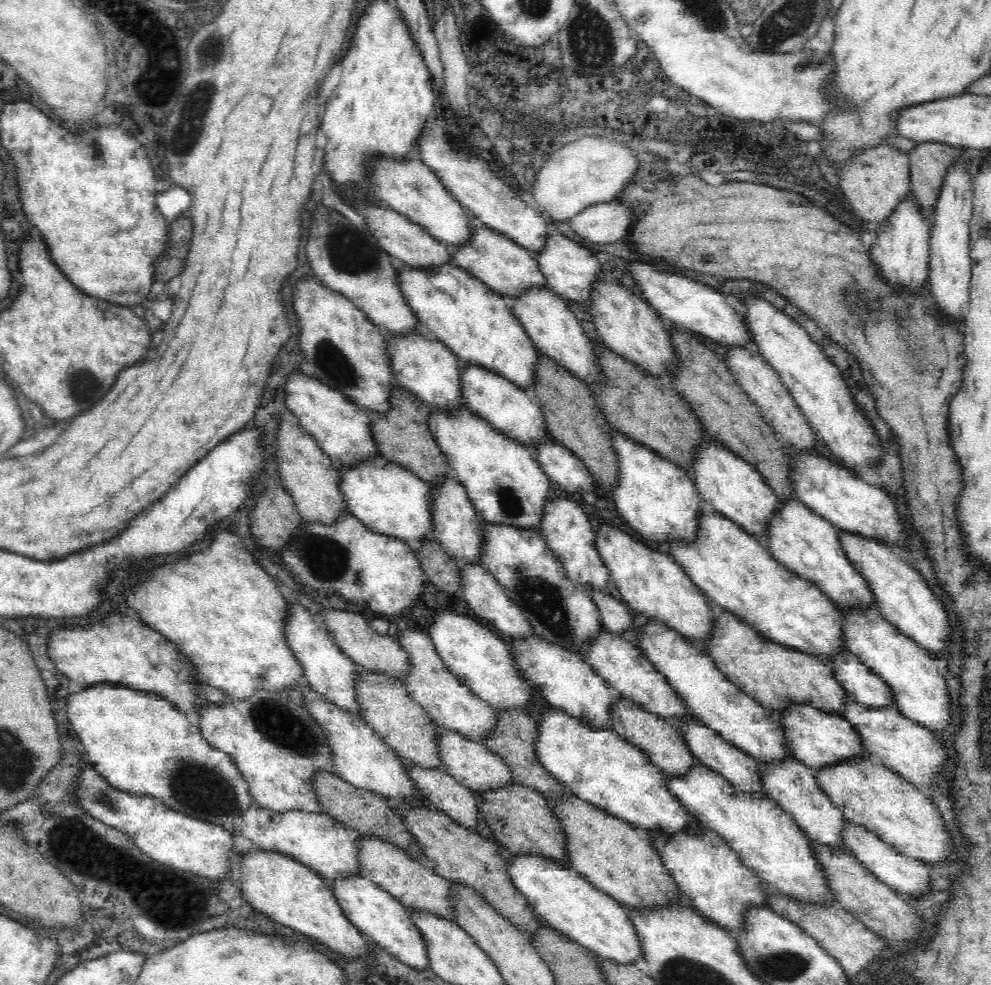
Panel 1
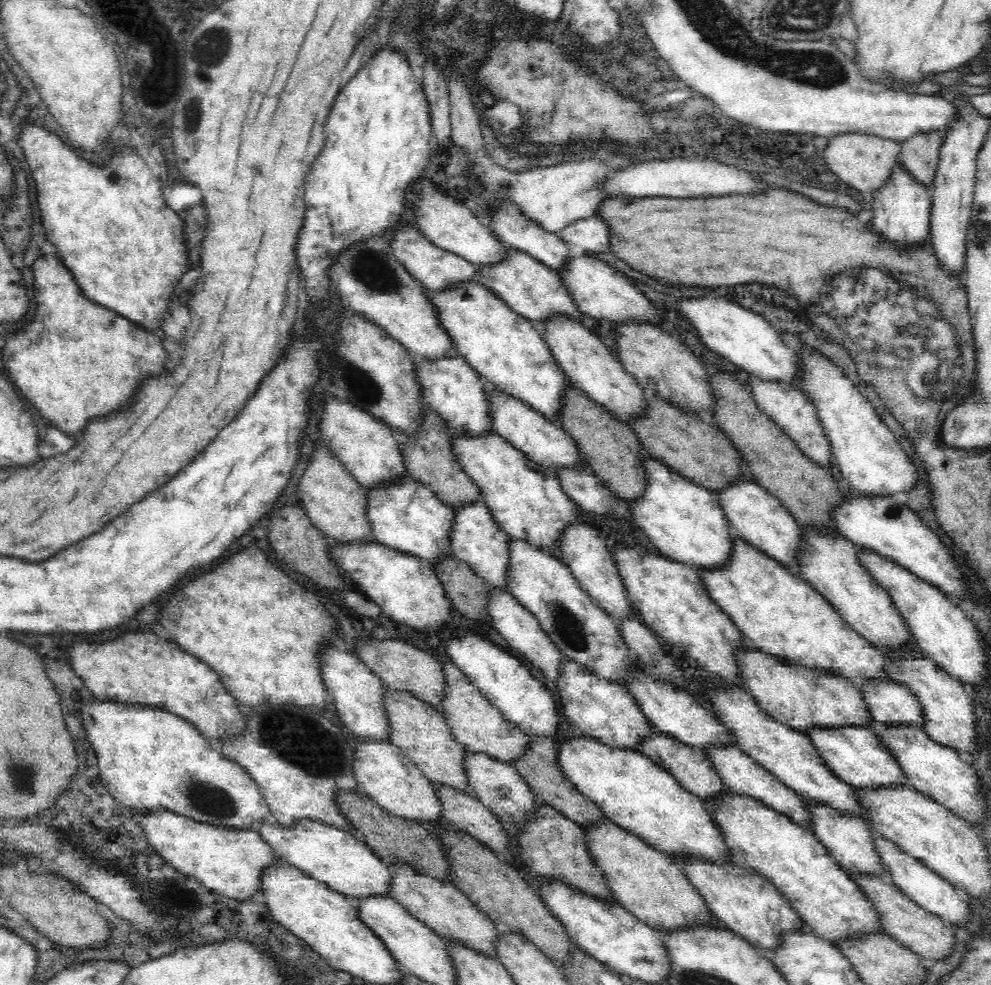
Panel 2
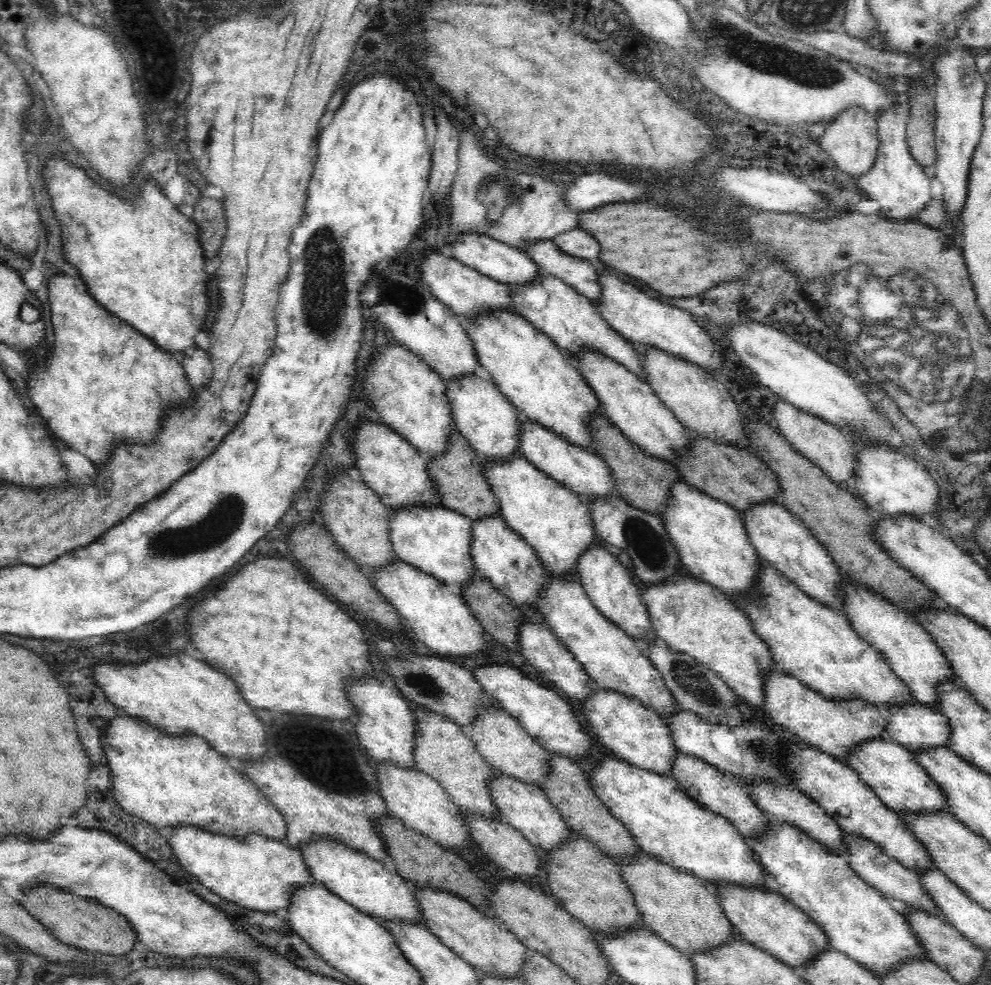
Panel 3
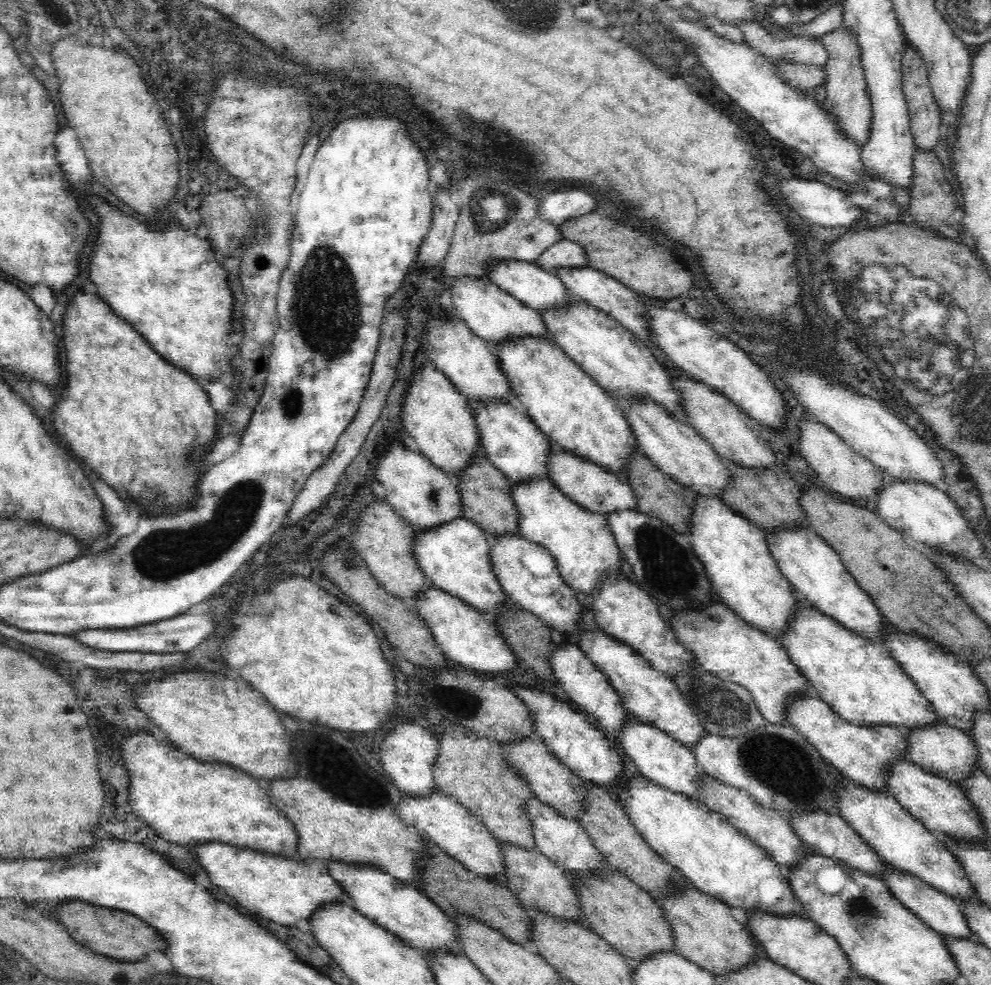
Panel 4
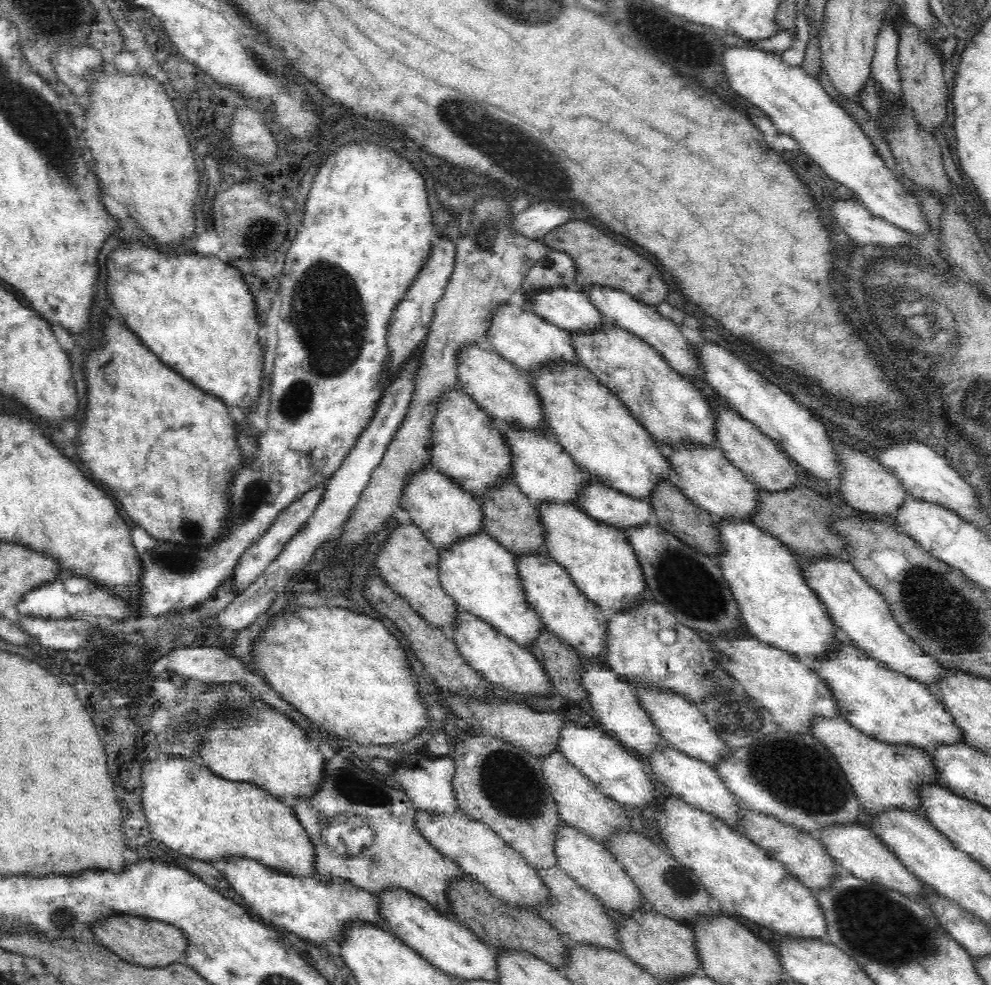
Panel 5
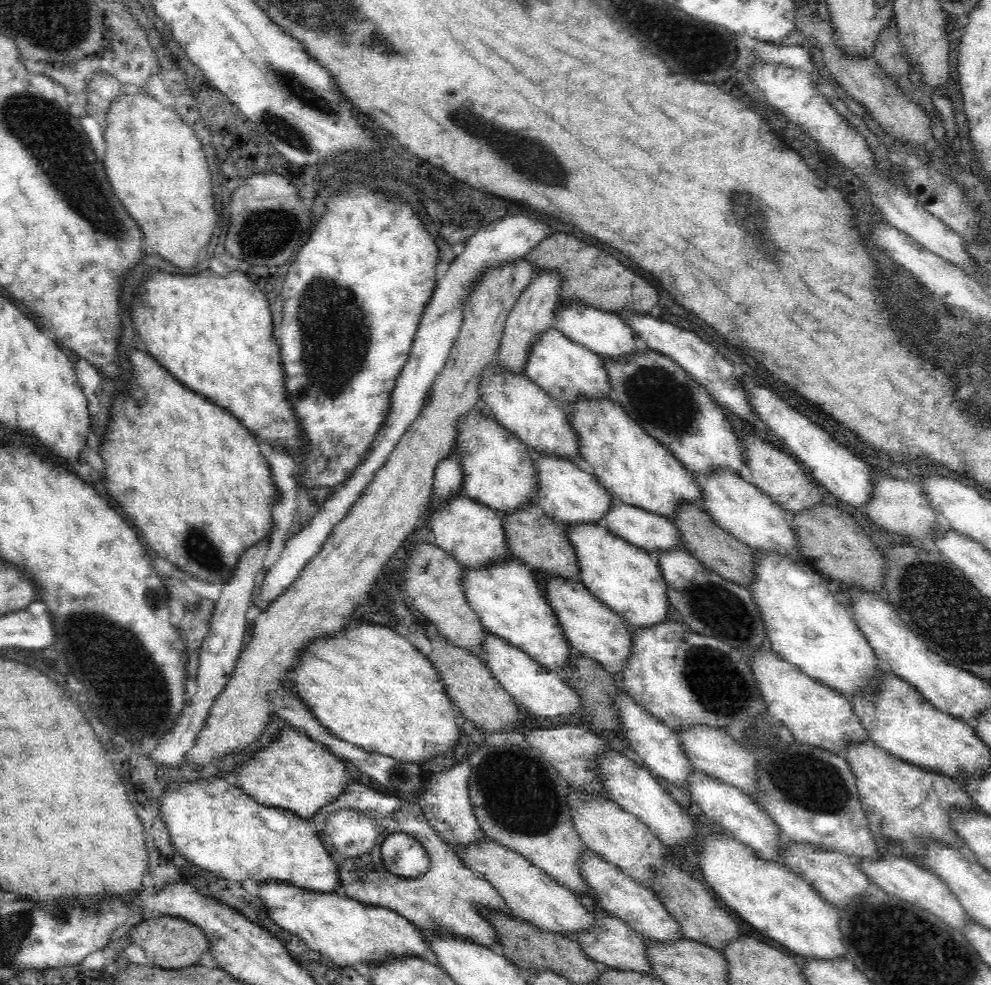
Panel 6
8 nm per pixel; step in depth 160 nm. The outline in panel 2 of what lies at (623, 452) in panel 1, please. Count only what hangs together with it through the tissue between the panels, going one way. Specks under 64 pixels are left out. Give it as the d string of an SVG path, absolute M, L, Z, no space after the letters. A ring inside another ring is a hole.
M652 458L645 460L646 488L639 499L630 502L631 516L638 528L642 528L650 542L662 556L678 561L680 564L694 566L697 570L710 571L710 568L721 567L730 558L733 551L731 531L727 528L727 518L723 508L714 498L714 493L700 485L695 485L680 473L675 473L664 463Z

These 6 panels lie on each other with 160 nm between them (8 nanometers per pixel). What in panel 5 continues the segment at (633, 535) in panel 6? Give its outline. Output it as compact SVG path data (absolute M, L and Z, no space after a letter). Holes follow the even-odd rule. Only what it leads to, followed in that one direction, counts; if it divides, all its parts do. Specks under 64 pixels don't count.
M594 477L579 492L577 506L594 520L624 531L626 528L656 523L648 500L626 495Z

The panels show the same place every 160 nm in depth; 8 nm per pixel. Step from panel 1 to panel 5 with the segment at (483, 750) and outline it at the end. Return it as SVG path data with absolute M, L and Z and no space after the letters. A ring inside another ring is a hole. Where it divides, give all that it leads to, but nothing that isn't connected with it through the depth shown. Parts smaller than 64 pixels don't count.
M564 824L558 828L557 839L553 846L557 856L557 867L563 869L582 888L593 894L600 904L606 905L606 908L629 915L643 905L641 902L645 899L644 895L623 870L623 866L616 862L607 847L596 843L586 833Z

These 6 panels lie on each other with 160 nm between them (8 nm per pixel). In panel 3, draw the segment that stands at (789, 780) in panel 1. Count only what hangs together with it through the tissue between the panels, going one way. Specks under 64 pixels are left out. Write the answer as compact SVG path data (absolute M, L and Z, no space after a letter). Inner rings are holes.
M844 834L845 848L847 848L848 863L854 870L855 874L860 876L866 884L873 886L878 892L881 892L885 897L893 903L905 908L918 908L918 911L926 911L931 916L941 918L943 924L950 925L950 921L942 915L938 906L935 906L931 896L927 894L918 875L909 868L902 866L896 859L888 856L877 844L864 839L864 837L854 837L850 839Z

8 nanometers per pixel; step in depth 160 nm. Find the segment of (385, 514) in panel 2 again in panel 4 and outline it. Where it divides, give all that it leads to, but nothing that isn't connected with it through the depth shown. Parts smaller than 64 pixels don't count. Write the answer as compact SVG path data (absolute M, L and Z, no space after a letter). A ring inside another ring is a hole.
M462 516L427 531L416 532L413 558L434 587L458 597L467 605L488 615L488 618L494 618L502 612L506 604L512 602L495 578L489 560L489 550L488 534L474 521Z

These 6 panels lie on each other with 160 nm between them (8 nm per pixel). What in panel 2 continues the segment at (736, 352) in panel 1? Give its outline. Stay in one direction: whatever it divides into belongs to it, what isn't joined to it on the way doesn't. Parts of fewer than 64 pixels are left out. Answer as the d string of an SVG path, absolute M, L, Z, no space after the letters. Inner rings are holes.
M750 376L750 388L757 407L764 410L769 419L774 421L810 460L818 463L820 467L831 468L834 463L831 458L830 442L817 418L817 410L811 406L809 400L806 400L802 392L798 392L792 385L762 380L756 376Z

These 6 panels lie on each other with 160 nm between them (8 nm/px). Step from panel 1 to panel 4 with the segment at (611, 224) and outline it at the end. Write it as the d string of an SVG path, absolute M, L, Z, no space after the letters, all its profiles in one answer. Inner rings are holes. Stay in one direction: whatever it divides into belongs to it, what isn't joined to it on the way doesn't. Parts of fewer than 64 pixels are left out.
M560 239L542 252L534 263L546 272L557 274L558 268L586 266L586 252L576 241Z

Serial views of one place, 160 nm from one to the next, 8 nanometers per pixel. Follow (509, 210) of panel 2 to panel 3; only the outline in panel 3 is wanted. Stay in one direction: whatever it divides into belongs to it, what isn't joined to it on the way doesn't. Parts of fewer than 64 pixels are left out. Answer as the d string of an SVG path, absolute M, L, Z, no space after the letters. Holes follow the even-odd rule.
M552 240L526 244L525 252L537 264L539 272L550 274L576 289L592 303L602 302L601 286L595 263L560 251Z

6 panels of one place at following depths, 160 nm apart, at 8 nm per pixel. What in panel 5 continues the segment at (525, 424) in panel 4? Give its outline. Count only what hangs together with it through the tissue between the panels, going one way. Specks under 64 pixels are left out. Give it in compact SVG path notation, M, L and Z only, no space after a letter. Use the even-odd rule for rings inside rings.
M501 427L505 444L512 450L511 472L515 485L534 504L570 503L576 505L579 492L590 484L592 476L585 473L563 447L549 435L538 431L522 431L521 428Z

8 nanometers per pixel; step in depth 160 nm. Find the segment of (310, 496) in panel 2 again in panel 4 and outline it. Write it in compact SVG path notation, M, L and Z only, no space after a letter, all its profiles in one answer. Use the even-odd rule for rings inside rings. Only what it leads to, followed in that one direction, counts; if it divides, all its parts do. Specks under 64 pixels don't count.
M376 502L360 514L358 530L352 534L354 550L365 561L374 578L394 597L402 602L413 599L427 588L428 579L423 574L417 560L413 558L413 544L416 530L398 513L388 506L388 502Z

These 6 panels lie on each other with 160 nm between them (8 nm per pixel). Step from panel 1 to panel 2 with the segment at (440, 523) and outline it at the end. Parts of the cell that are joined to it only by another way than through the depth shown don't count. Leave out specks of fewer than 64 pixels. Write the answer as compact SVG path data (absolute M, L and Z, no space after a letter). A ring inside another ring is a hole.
M482 498L472 504L464 504L454 512L454 522L449 534L450 554L466 563L491 588L507 590L509 583L509 542L511 537L500 528Z

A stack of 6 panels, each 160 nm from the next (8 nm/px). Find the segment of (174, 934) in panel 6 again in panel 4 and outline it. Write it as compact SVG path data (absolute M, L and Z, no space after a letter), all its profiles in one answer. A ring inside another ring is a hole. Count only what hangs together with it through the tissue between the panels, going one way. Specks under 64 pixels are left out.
M70 901L58 904L54 908L54 915L57 916L56 921L66 927L72 940L87 946L98 954L123 963L144 960L149 950L157 950L158 952L166 950L166 940L161 938L161 934L157 934L158 931L126 911L102 908L82 903L82 901Z

